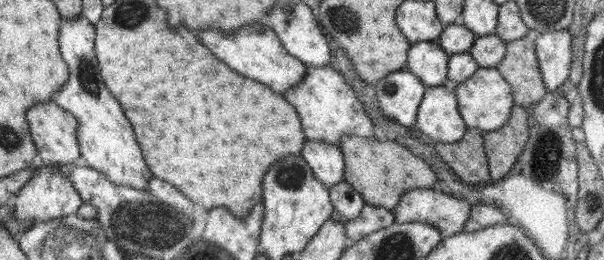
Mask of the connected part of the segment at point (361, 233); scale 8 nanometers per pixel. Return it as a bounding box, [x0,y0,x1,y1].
[344,203,394,242]

